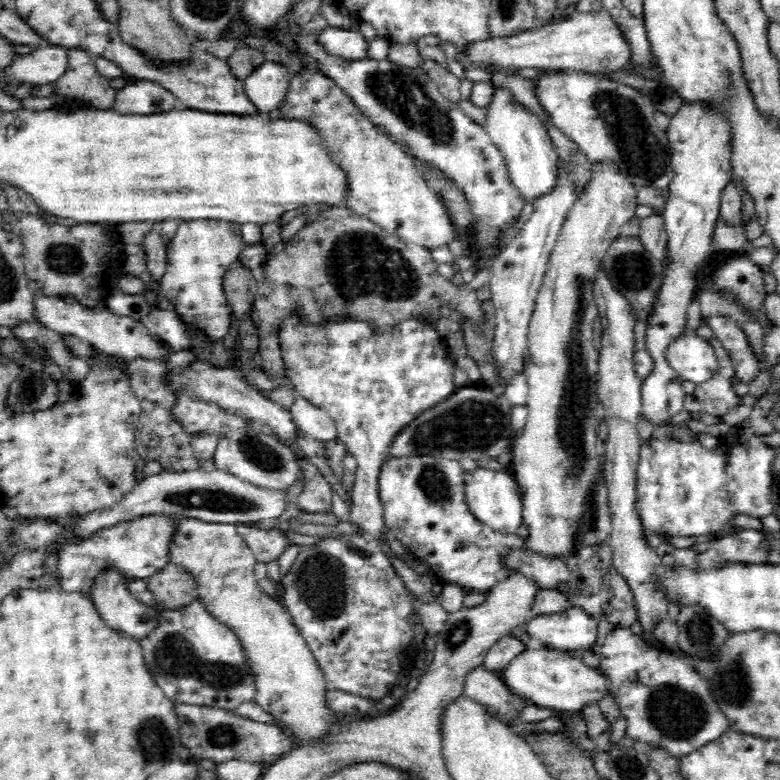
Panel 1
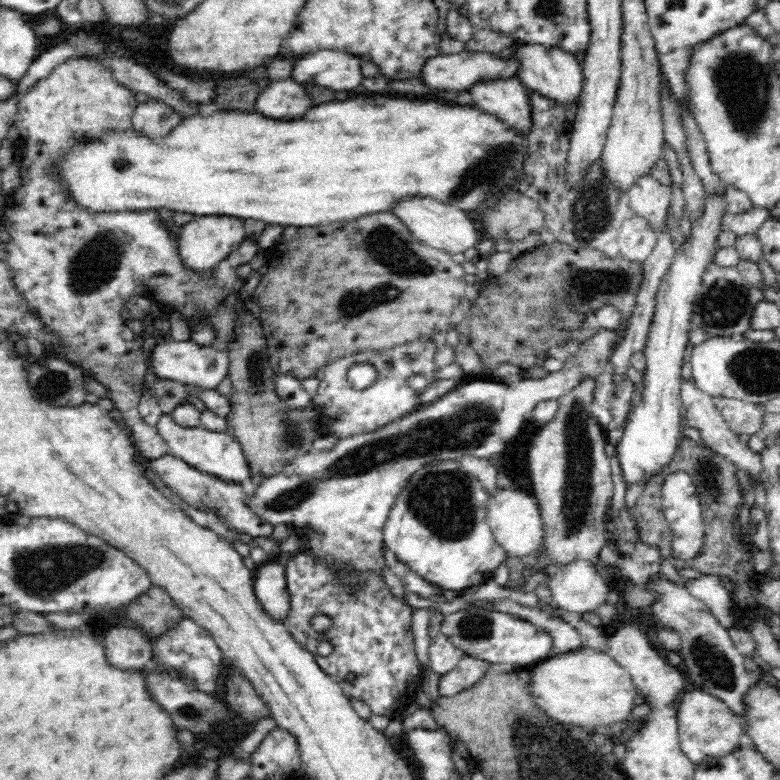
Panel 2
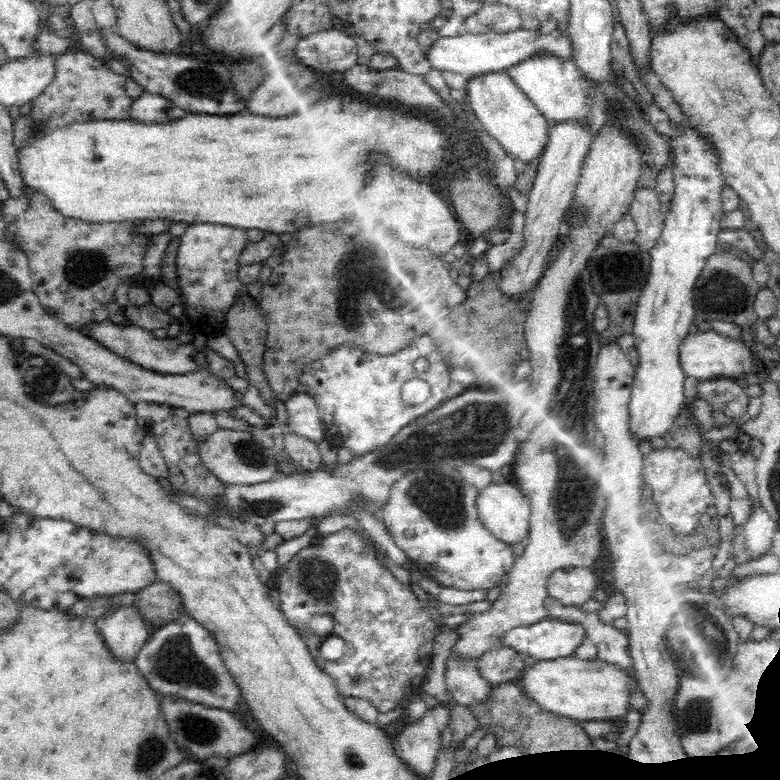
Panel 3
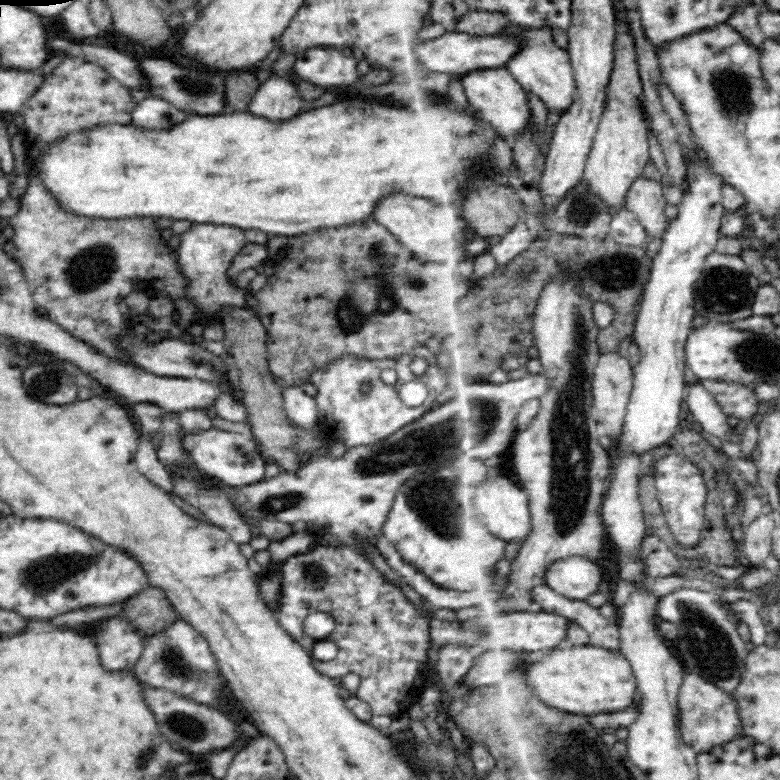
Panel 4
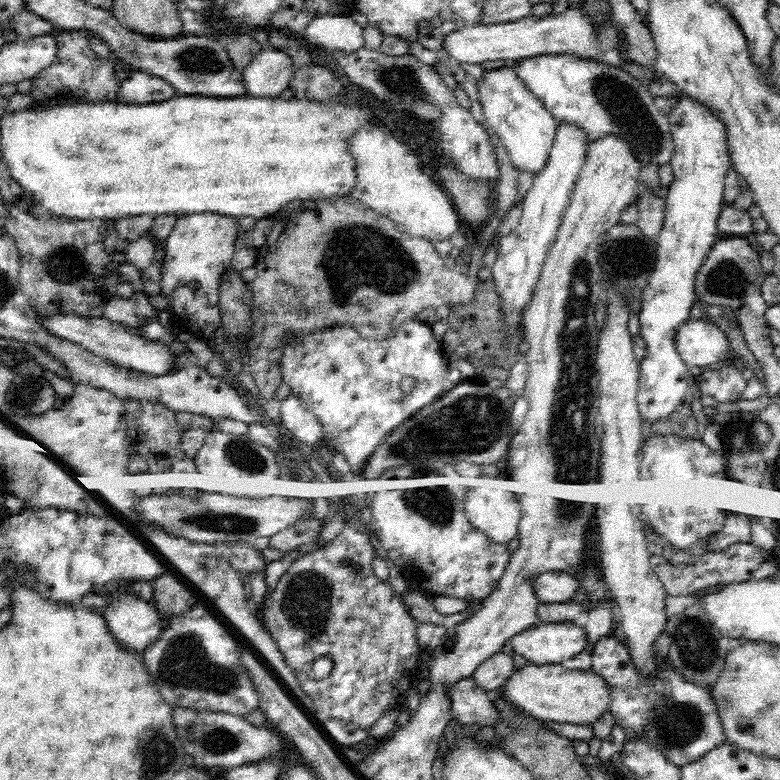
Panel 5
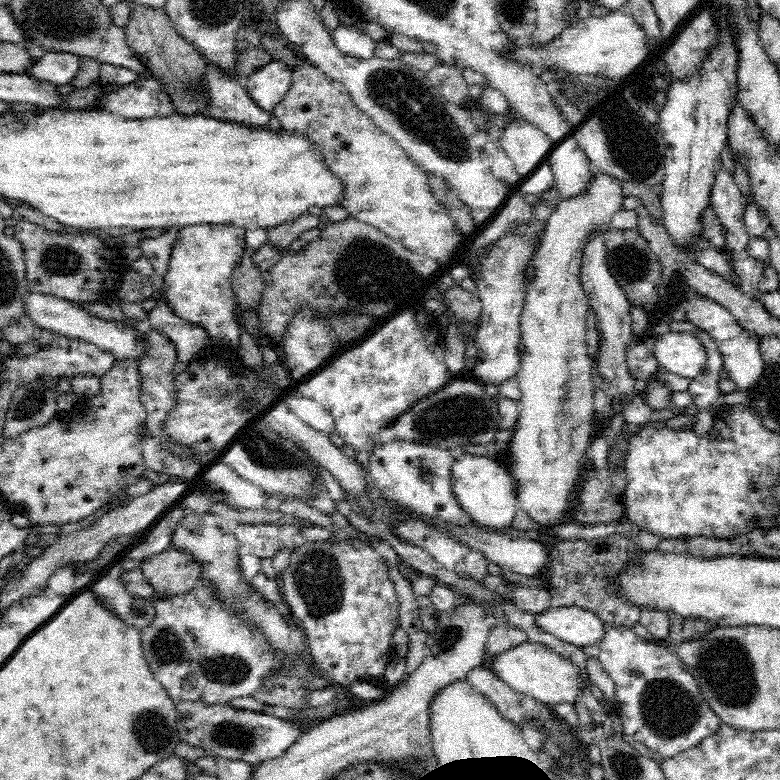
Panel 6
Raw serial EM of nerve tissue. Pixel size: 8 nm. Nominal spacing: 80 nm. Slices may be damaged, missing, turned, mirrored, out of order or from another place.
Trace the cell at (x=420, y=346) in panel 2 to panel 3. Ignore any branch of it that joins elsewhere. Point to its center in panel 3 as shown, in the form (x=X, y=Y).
(x=359, y=394)

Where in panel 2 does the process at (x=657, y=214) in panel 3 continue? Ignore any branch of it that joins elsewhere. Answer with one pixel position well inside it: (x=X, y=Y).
(x=647, y=198)

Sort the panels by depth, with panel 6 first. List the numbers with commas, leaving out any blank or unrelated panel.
6, 1, 5, 3, 4, 2

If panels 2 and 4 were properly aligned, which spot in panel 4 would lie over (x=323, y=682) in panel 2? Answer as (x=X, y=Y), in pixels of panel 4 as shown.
(x=316, y=685)

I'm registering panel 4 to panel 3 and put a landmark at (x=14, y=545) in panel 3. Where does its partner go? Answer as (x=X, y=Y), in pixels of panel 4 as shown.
(x=12, y=546)

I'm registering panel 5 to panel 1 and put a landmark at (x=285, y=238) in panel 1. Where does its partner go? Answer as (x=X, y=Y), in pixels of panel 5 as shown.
(x=281, y=229)

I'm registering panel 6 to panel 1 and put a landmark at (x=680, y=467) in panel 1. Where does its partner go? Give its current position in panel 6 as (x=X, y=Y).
(x=676, y=463)

